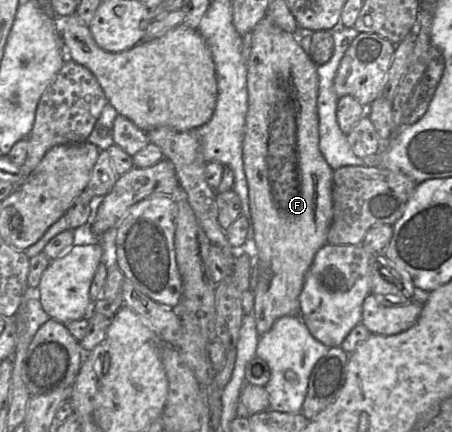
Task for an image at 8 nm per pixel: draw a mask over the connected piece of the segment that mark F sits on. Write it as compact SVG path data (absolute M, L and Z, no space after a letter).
M265 17L255 26L252 51L247 63L248 109L245 119L243 138L243 165L249 191L249 206L254 228L254 242L257 249L254 267L251 269L250 289L254 293L254 311L256 329L259 336L268 332L275 321L282 316L300 313L299 296L303 288L306 272L311 266L316 252L327 244L327 234L333 217L332 185L334 170L328 165L319 149L319 119L317 112L318 74L317 65L300 46L293 33L275 26Z

